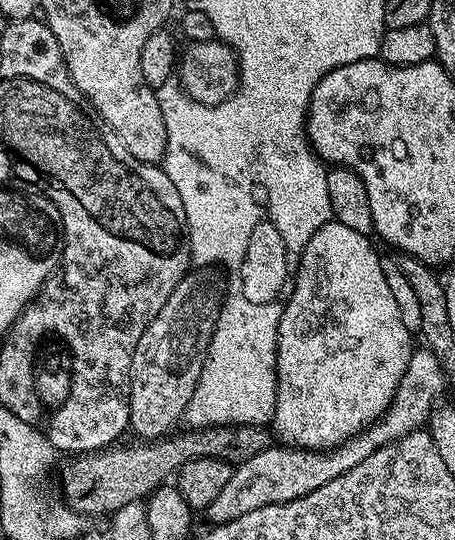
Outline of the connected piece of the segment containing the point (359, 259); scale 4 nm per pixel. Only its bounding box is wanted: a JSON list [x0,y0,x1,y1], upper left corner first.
[271,220,415,450]

